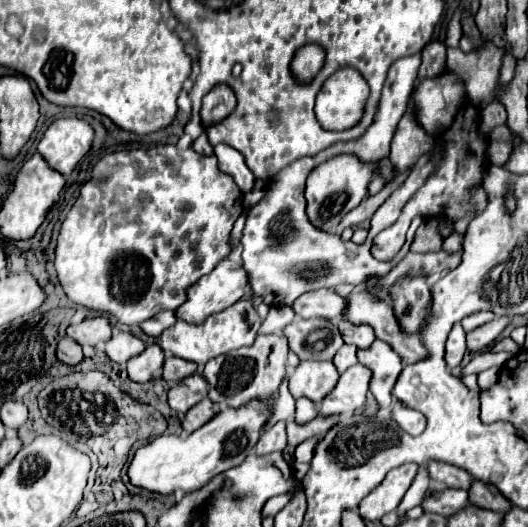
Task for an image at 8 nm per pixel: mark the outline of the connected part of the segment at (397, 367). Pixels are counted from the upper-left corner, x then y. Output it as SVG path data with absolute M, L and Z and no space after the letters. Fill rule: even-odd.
M374 340L370 348L358 350L358 362L372 370L370 392L378 402L378 410L388 408L392 404L392 388L402 372L400 356L386 342Z

